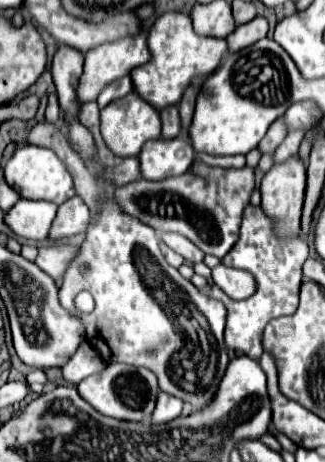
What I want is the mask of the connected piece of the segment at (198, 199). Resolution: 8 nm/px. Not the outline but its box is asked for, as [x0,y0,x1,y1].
[115,161,255,259]

